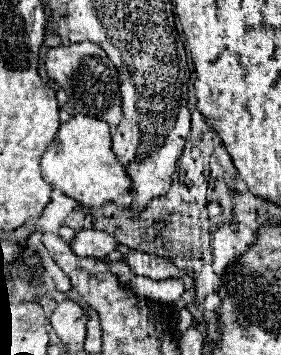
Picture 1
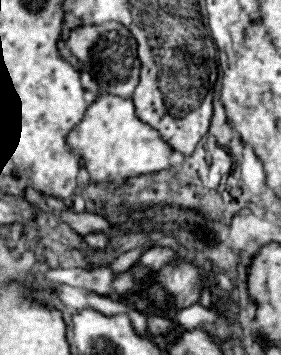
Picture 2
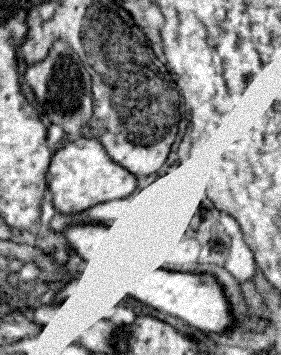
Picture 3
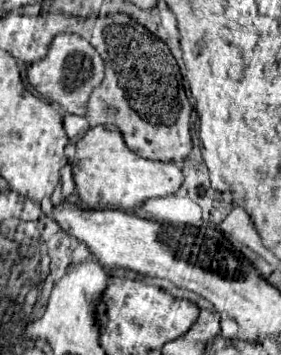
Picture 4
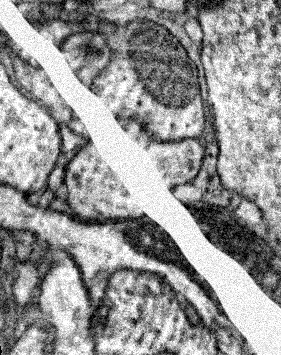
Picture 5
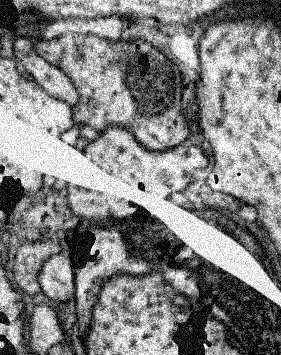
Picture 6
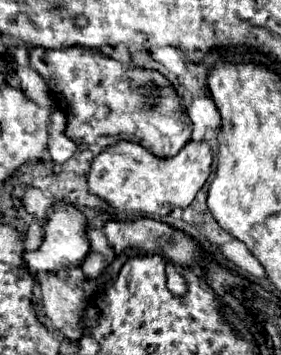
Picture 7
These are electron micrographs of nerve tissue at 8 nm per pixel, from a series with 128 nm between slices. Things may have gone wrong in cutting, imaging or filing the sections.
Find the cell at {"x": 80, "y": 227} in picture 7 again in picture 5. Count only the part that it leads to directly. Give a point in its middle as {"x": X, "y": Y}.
{"x": 64, "y": 301}

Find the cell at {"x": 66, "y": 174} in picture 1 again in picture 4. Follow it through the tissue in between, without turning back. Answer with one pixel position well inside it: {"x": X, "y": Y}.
{"x": 106, "y": 173}

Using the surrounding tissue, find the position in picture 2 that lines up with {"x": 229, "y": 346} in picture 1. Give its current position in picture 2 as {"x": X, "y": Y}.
{"x": 241, "y": 330}

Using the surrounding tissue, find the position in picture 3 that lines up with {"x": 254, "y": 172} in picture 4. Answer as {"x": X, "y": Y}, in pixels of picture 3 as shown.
{"x": 255, "y": 202}

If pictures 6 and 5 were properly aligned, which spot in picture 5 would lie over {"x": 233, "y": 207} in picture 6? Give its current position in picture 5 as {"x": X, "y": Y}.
{"x": 237, "y": 212}

